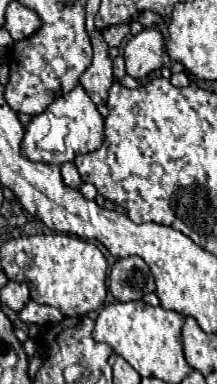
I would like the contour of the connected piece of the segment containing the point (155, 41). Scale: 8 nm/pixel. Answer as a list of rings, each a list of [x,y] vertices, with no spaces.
[[[144,28],[140,34],[132,36],[124,46],[126,72],[132,78],[142,80],[154,70],[162,68],[162,56],[164,56],[164,38],[160,30]]]

